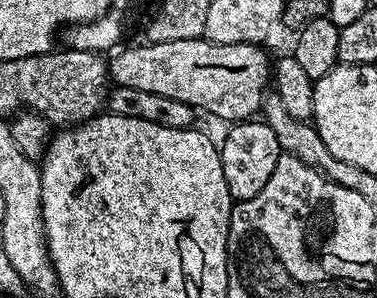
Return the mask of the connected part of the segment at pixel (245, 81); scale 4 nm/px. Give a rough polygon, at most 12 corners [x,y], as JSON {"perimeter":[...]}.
{"perimeter":[[140,41],[114,86],[219,119],[258,116],[272,60],[254,43]]}

